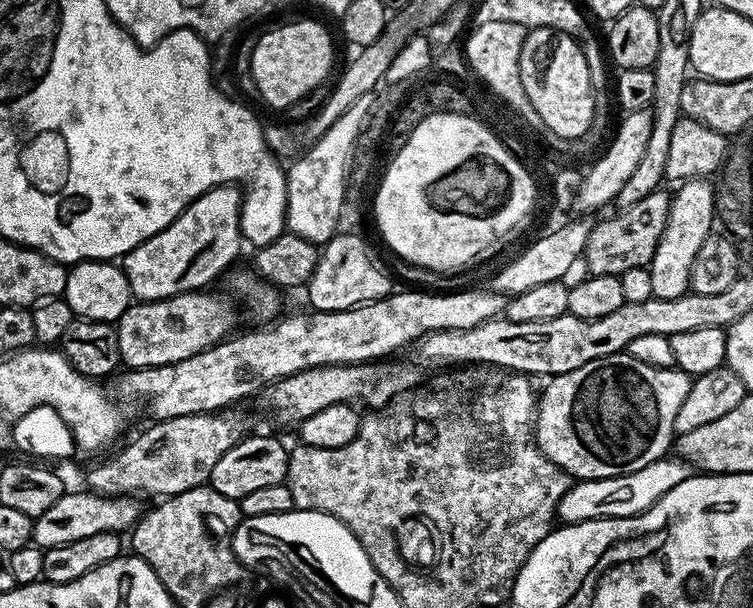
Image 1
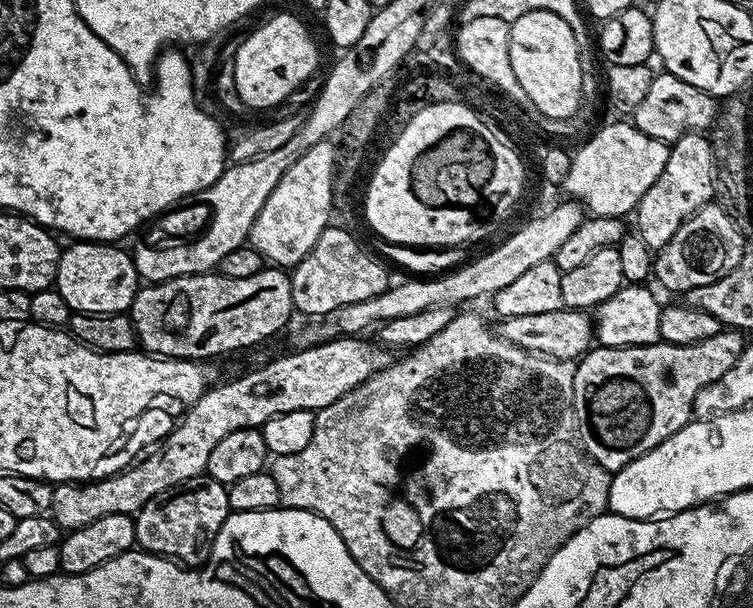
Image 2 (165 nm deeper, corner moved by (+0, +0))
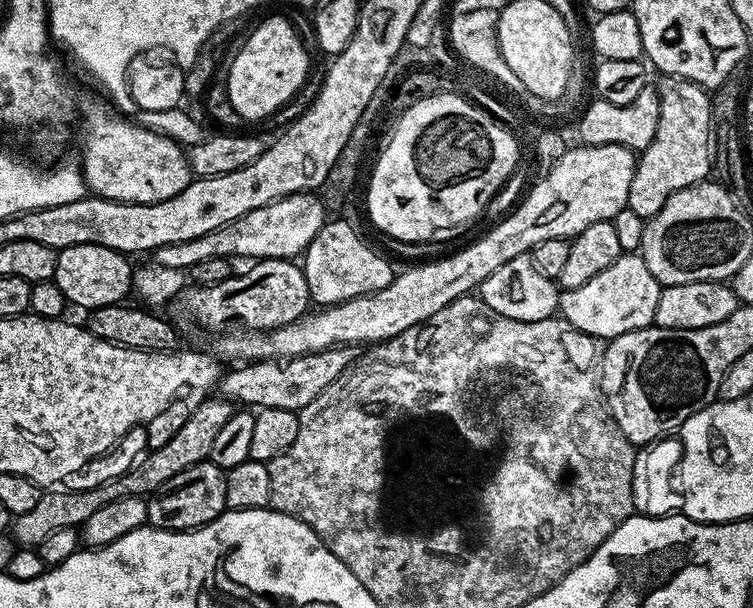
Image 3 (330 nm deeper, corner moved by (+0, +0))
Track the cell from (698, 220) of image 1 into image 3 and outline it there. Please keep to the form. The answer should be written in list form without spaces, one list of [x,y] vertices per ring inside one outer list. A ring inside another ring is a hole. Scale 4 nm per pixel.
[[[664,76],[658,84],[660,117],[654,142],[639,153],[630,183],[627,208],[634,214],[650,217],[666,206],[666,198],[686,186],[707,181],[714,168],[714,133],[712,131],[712,102],[700,85],[681,80],[679,76]]]

